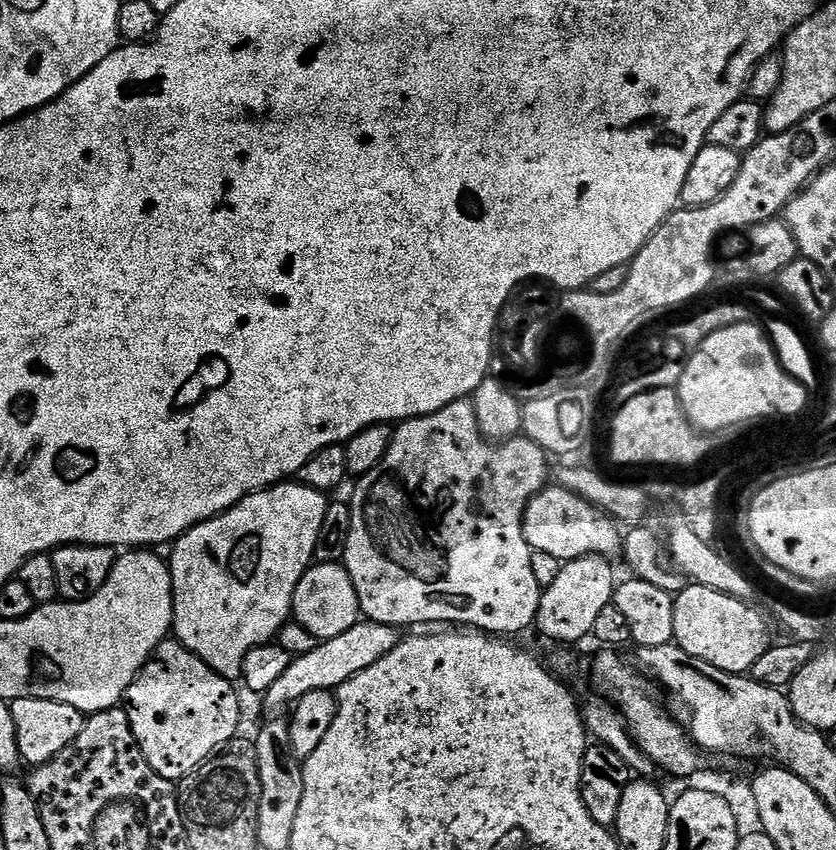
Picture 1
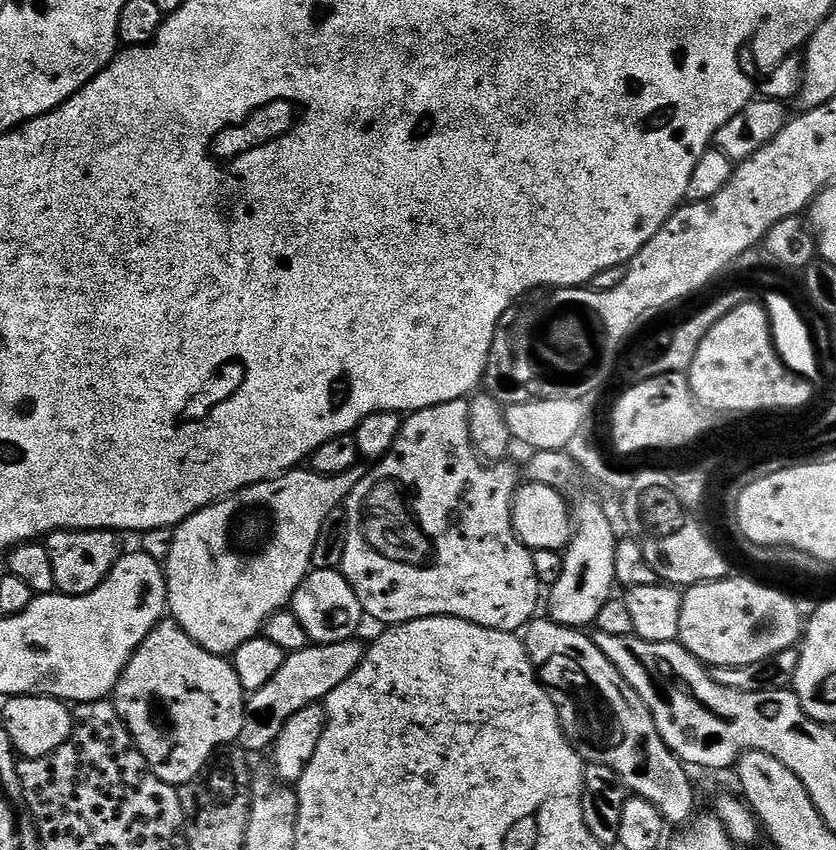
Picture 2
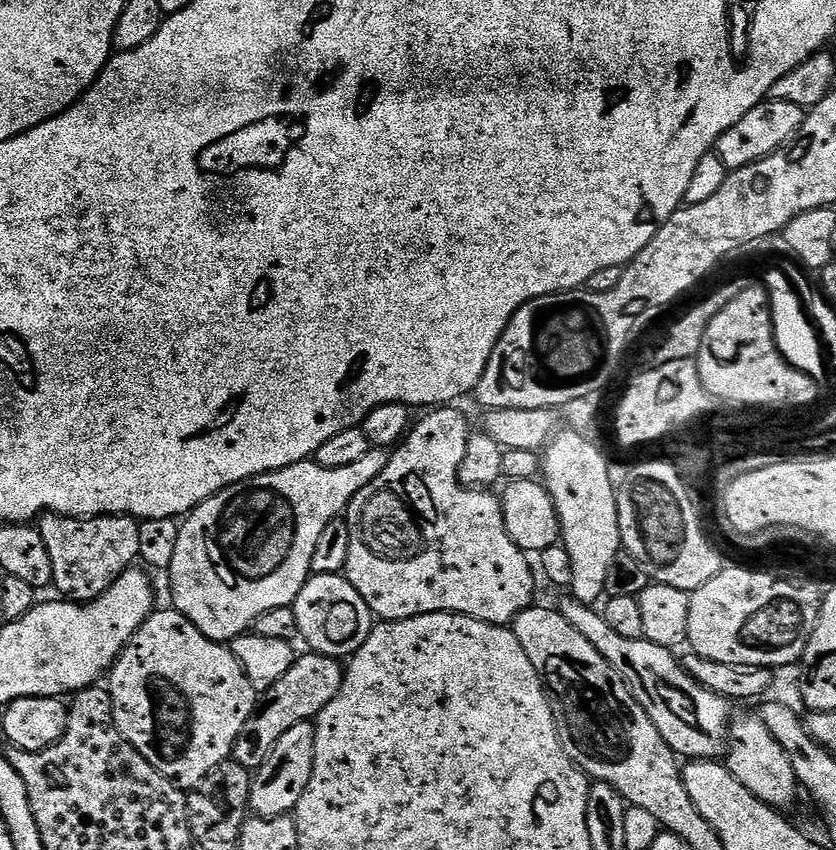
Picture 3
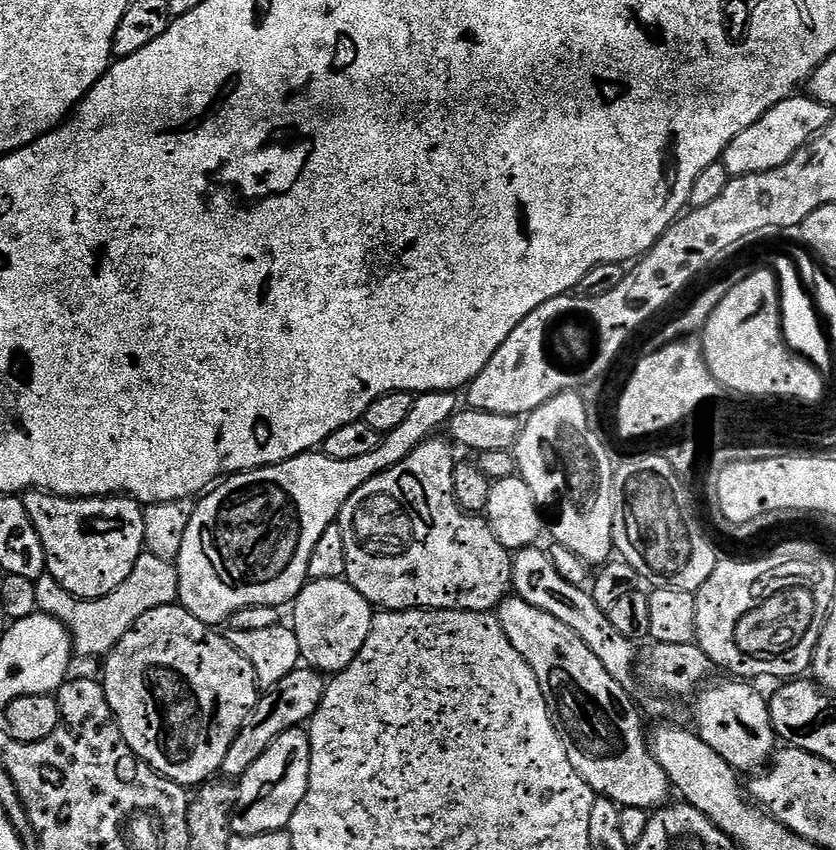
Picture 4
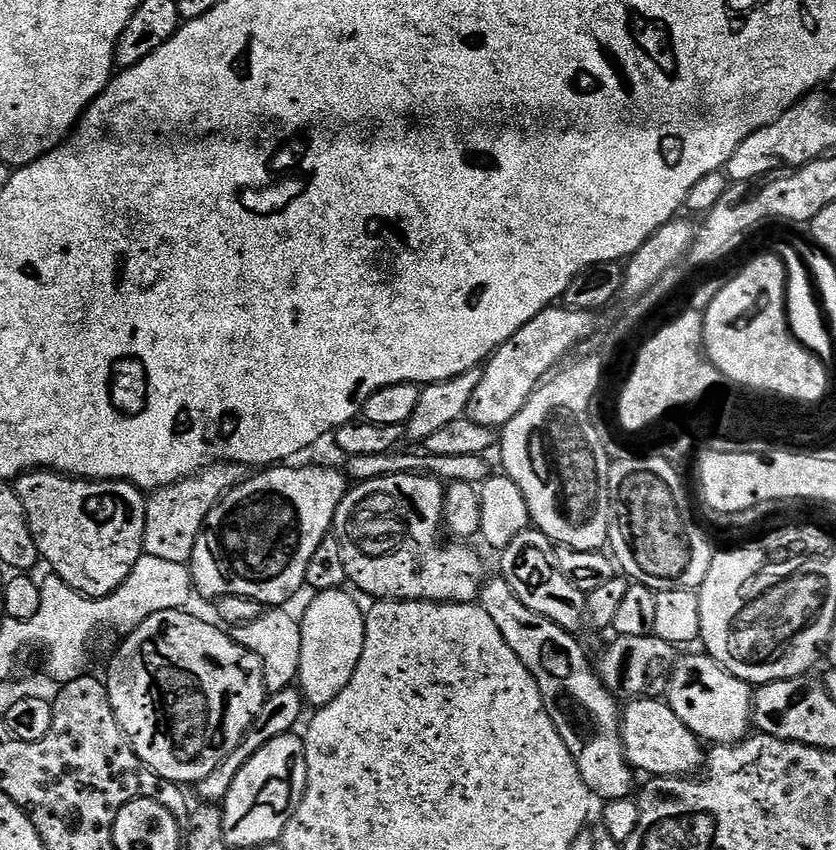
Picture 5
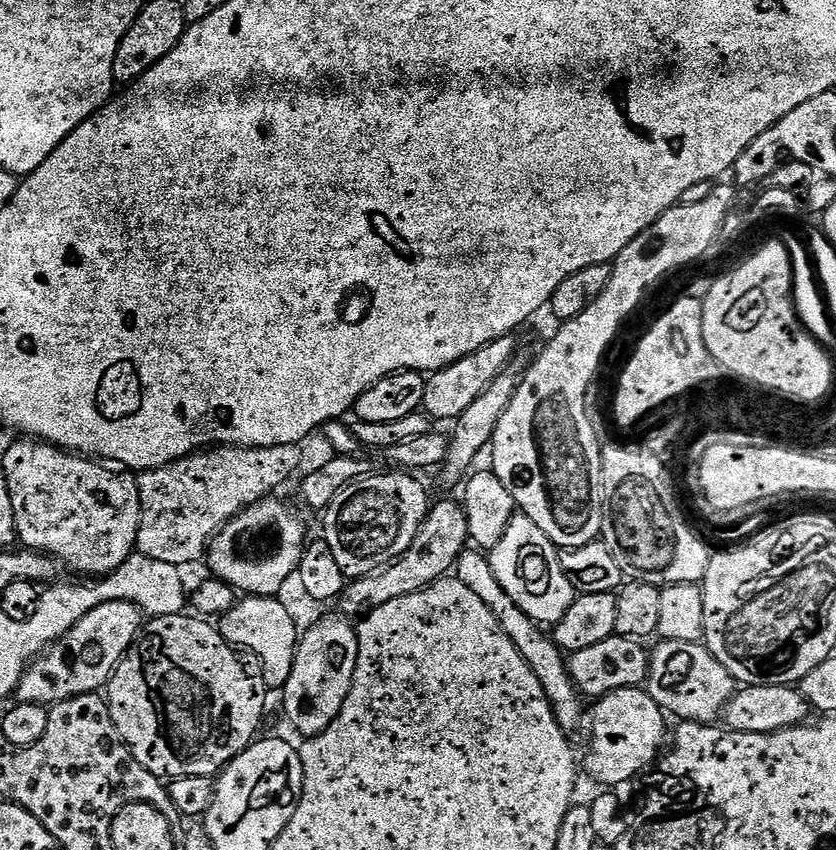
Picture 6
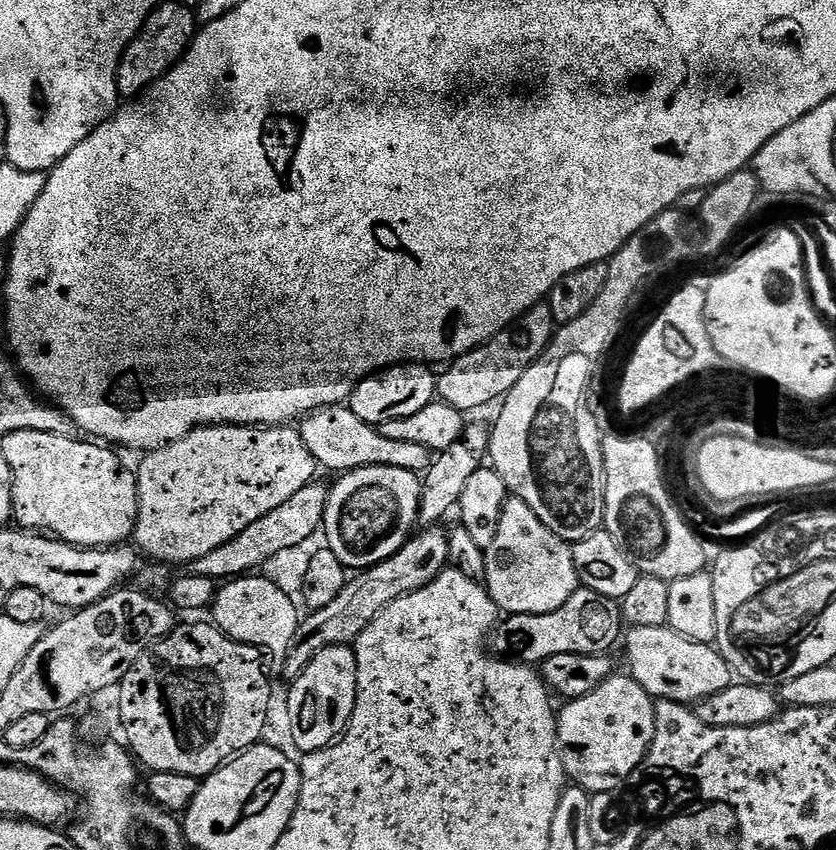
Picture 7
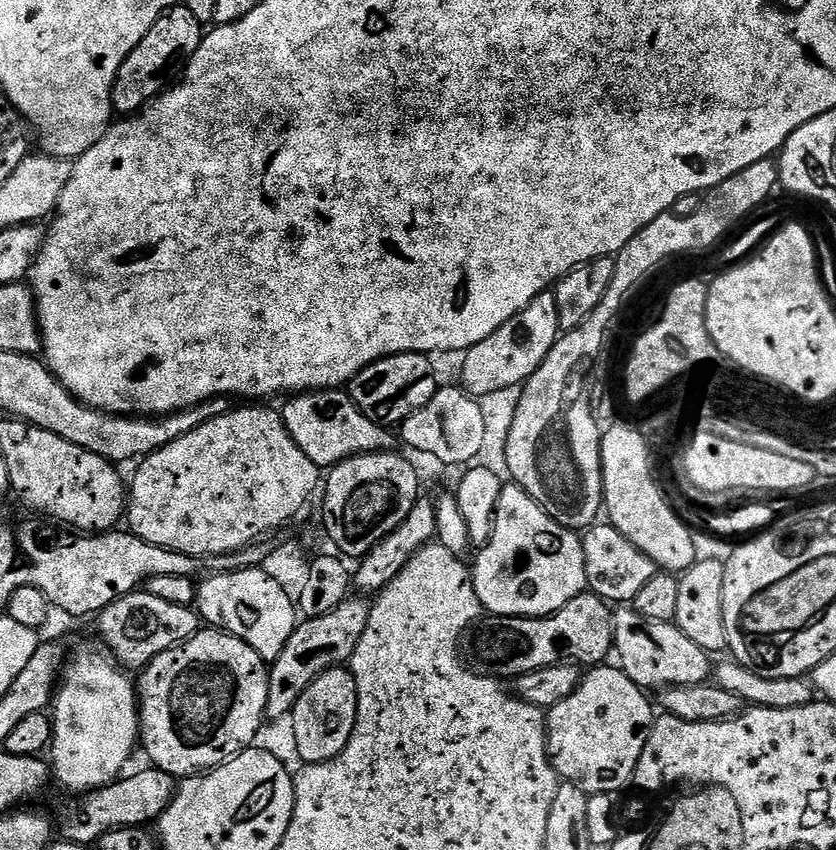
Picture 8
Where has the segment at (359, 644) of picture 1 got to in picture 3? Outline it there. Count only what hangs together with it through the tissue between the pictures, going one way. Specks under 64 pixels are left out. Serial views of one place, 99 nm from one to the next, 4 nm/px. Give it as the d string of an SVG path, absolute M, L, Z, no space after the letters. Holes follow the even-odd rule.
M311 650L297 655L296 661L259 697L256 711L252 713L242 734L238 734L236 744L232 747L231 759L249 770L261 768L266 758L274 750L274 746L290 730L290 726L298 726L305 722L315 721L320 711L336 696L342 686L345 665L335 656L323 656L321 652Z

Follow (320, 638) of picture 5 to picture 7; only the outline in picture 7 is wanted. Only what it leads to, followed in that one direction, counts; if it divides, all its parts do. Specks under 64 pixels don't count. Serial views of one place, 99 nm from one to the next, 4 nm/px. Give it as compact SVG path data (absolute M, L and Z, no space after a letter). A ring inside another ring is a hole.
M347 644L330 646L318 654L306 666L301 676L291 681L288 692L288 724L292 727L292 740L300 754L317 752L335 744L348 730L348 724L352 721L356 695L358 694L358 662L356 661L355 647Z

